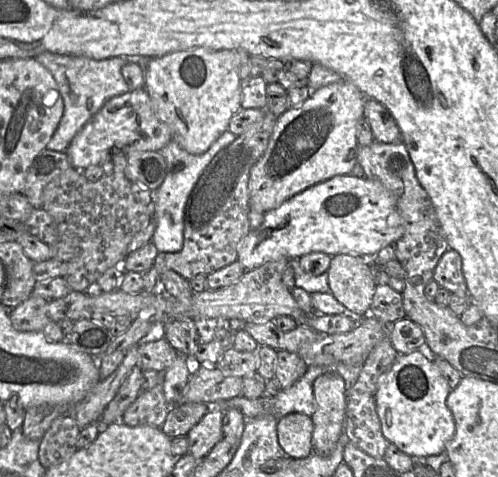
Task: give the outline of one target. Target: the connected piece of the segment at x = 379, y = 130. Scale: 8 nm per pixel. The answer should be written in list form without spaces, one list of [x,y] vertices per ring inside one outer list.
[[[366,99],[364,115],[367,118],[375,141],[396,143],[401,141],[401,131],[390,111],[374,99]]]

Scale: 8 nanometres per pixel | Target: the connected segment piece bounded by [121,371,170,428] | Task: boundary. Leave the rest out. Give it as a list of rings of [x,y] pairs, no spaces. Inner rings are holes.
[[[166,371],[159,373],[158,384],[150,390],[143,391],[125,411],[122,423],[130,426],[151,426],[161,428],[170,411],[164,395],[164,376]]]

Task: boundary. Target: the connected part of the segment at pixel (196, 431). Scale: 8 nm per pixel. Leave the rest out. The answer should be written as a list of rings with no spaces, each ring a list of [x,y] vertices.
[[[211,405],[210,411],[187,434],[188,452],[198,461],[208,455],[223,439],[222,419],[224,410]]]

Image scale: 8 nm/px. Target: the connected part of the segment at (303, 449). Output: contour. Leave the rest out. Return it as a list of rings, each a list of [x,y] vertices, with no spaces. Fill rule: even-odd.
[[[292,413],[279,419],[277,425],[278,442],[290,458],[302,459],[312,453],[312,418],[300,413]]]

